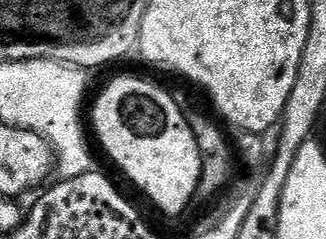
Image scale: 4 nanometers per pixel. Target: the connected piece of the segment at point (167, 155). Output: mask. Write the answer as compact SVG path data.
M124 75L121 79L112 79L104 87L104 92L96 99L96 108L92 111L92 123L96 126L96 135L100 138L100 143L104 146L104 151L120 166L120 171L157 207L160 211L165 211L168 215L180 215L188 206L193 206L196 190L198 189L198 181L202 173L202 157L198 149L198 141L194 141L194 133L188 124L188 118L184 116L181 104L176 104L172 100L172 95L168 91L163 91L156 83L151 83L148 79L139 79L136 75Z

